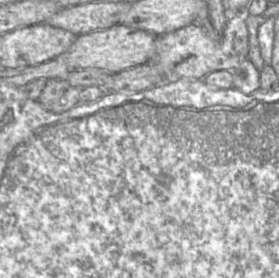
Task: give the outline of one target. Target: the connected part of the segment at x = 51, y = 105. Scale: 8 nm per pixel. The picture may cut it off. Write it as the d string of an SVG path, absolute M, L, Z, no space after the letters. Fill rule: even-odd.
M50 78L37 100L48 111L62 113L72 109L79 103L81 89L71 85L65 78Z

